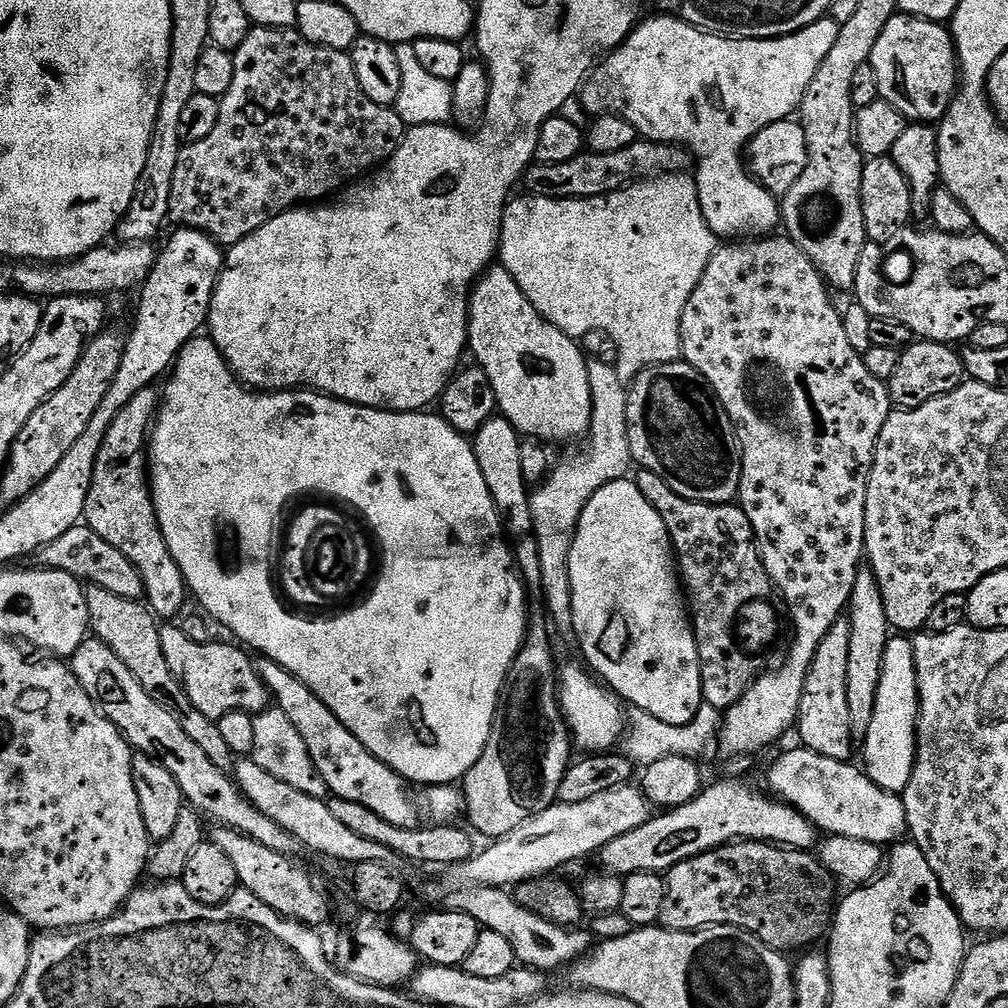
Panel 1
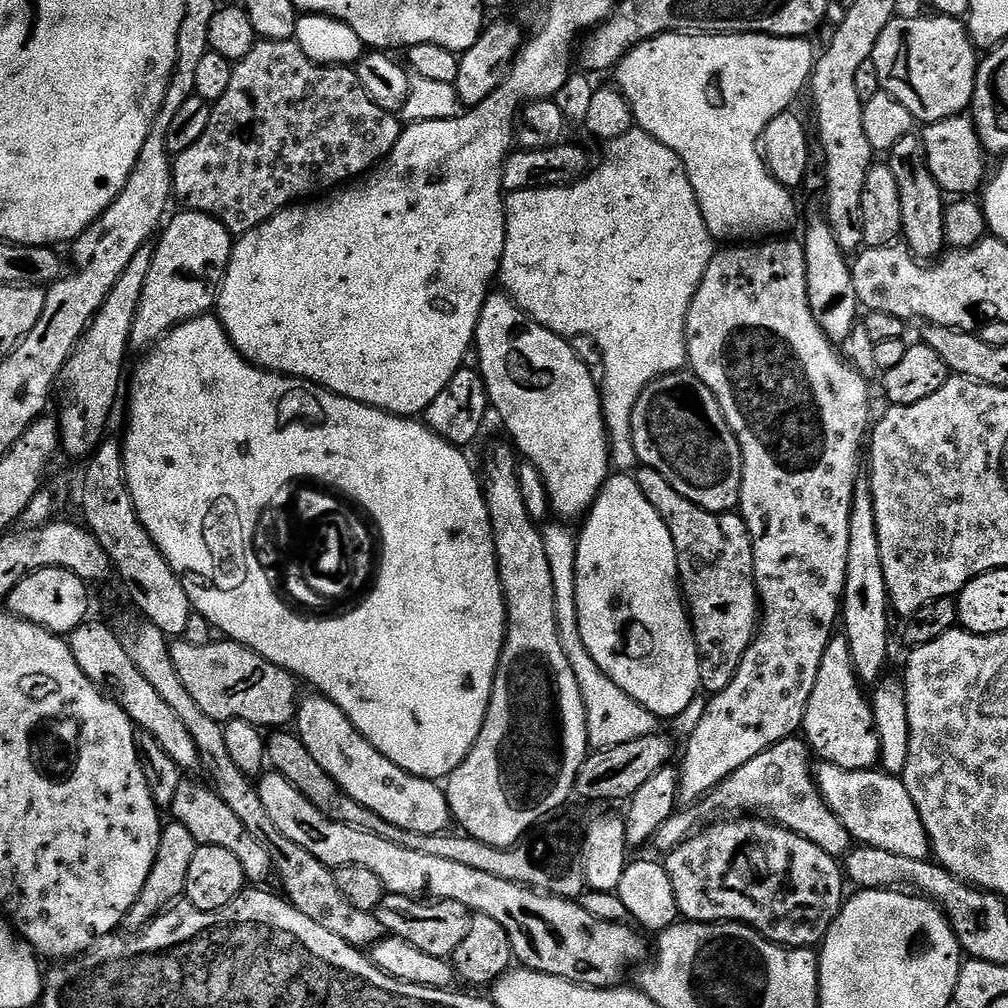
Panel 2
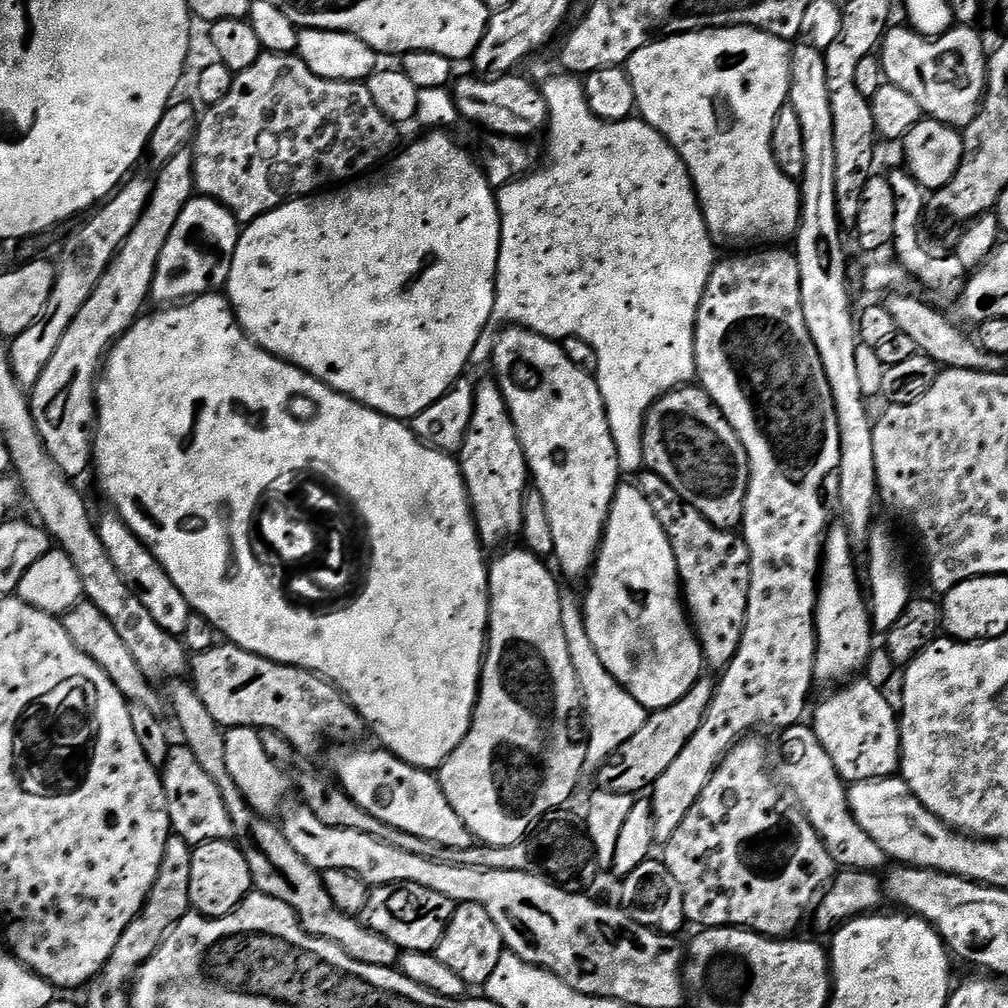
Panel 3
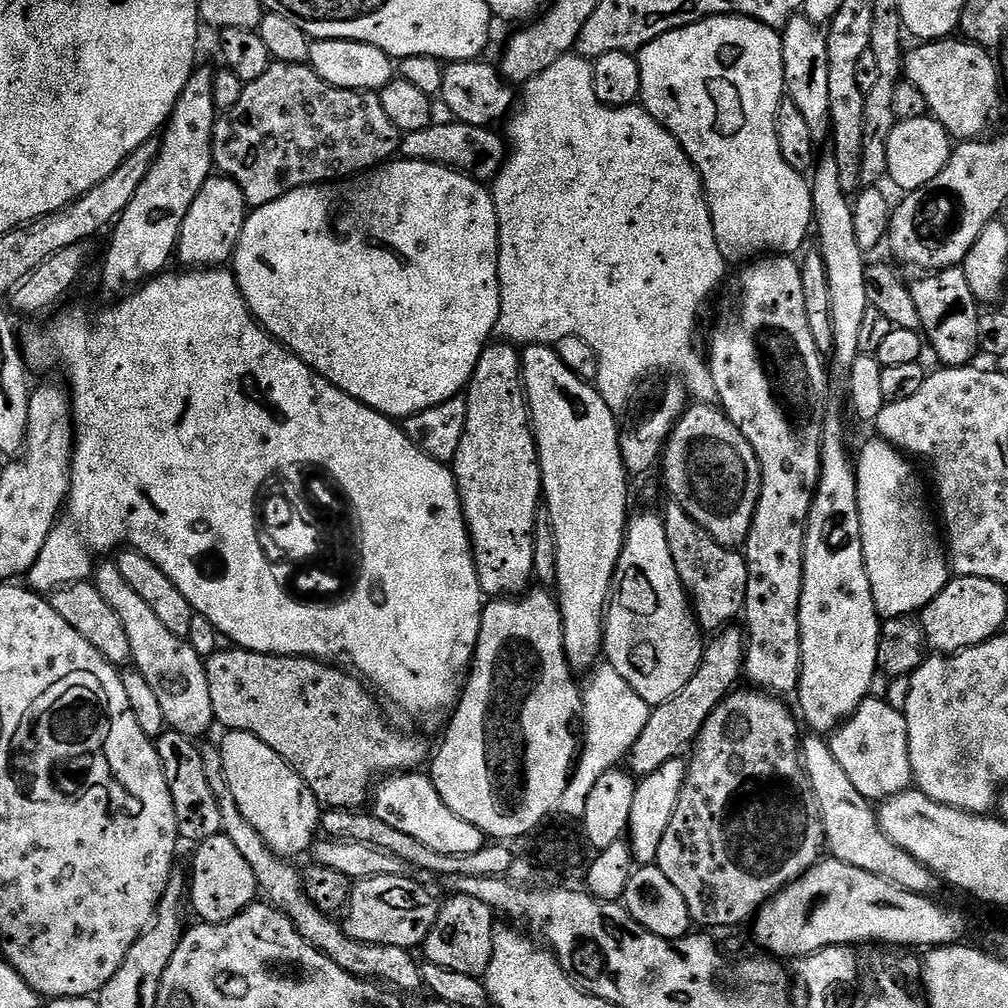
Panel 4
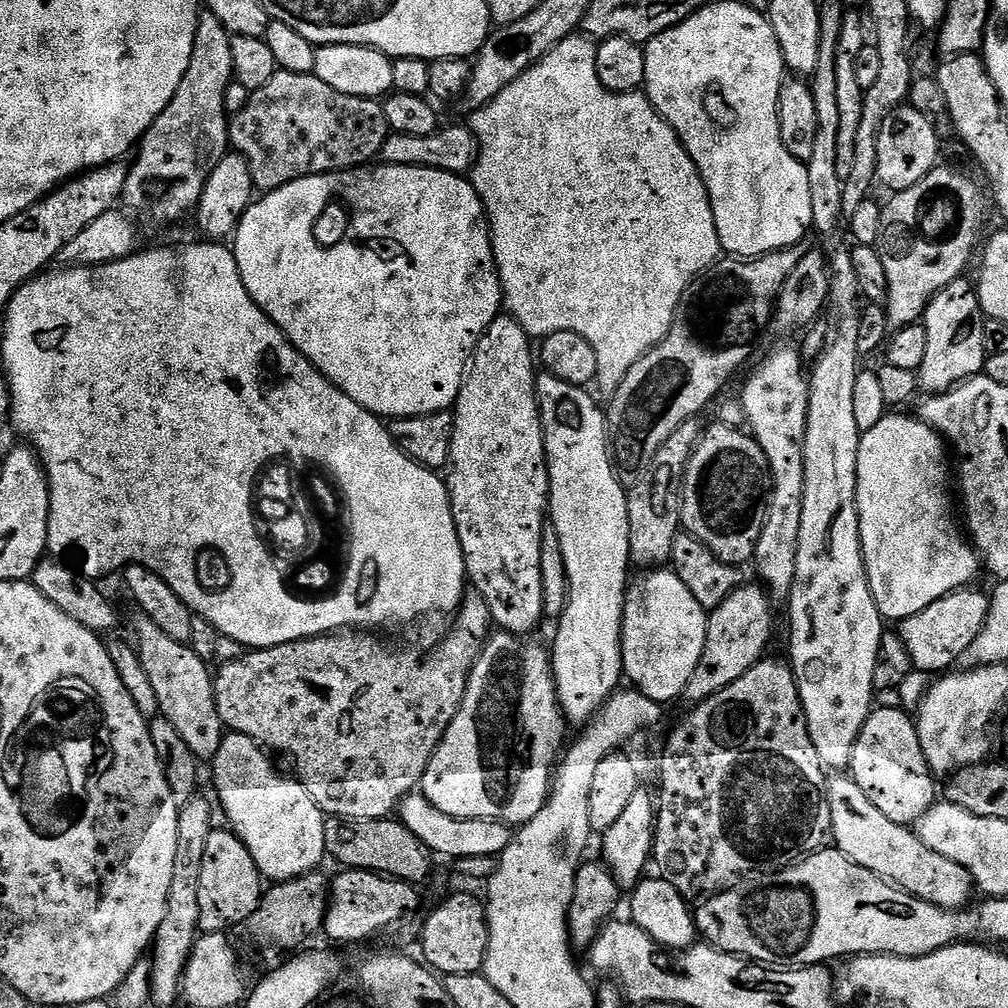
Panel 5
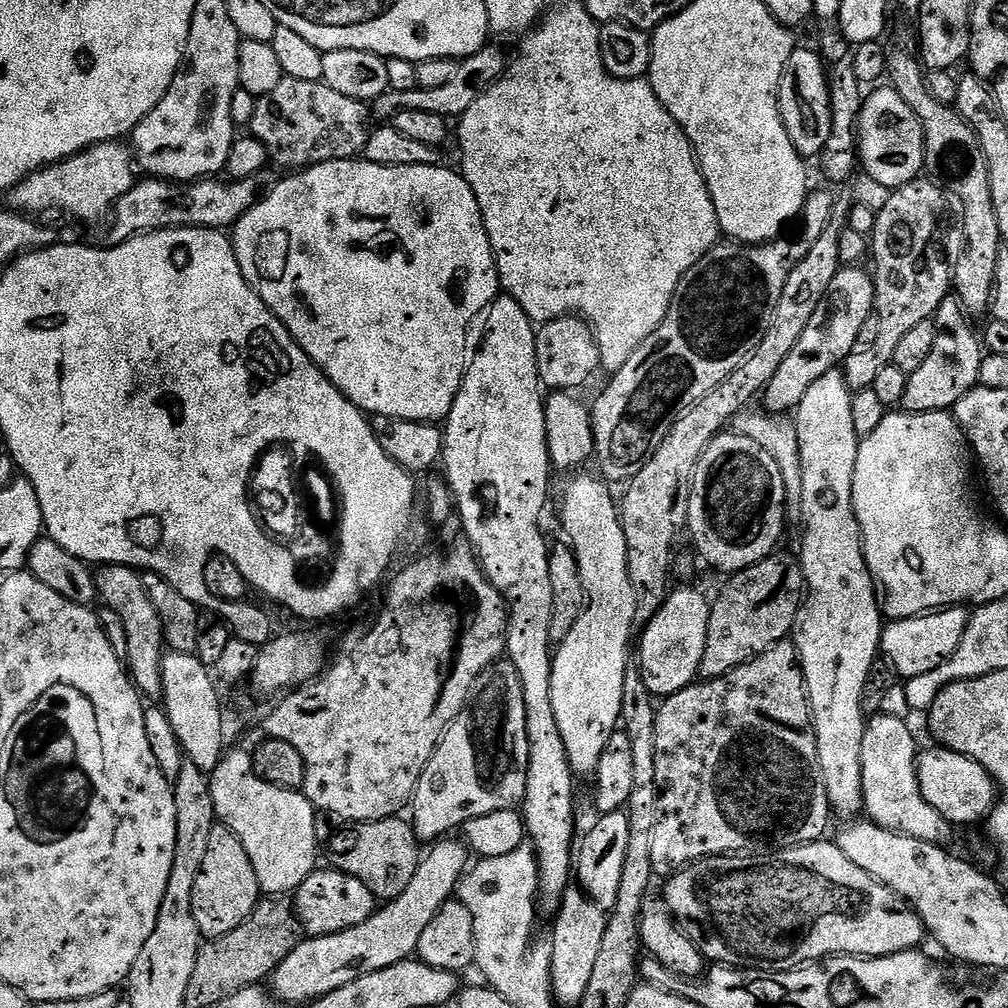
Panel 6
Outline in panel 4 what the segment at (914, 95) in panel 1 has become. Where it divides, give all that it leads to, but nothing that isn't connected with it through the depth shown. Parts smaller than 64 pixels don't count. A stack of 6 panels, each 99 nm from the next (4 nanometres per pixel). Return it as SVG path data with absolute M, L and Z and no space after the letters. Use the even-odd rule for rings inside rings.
M949 38L947 40L933 40L921 43L907 53L904 58L903 75L922 94L926 94L928 111L936 121L944 127L953 141L963 142L983 137L992 120L992 115L1000 108L1000 72L992 61L993 53L987 48L979 48L963 38Z

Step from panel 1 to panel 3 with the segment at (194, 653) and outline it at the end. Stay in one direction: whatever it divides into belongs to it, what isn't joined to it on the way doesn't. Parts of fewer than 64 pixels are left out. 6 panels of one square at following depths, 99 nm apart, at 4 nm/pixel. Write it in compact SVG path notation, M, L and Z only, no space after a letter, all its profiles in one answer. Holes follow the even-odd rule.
M227 642L221 643L219 646L213 646L205 652L195 653L190 660L190 680L194 685L196 692L202 698L202 702L206 706L206 710L210 710L210 718L214 718L214 722L218 722L220 727L227 730L229 728L254 728L257 730L265 730L269 728L272 732L277 732L290 747L296 752L301 752L304 756L312 756L327 740L336 740L332 742L356 742L360 736L360 731L365 731L366 725L364 719L356 713L354 706L342 693L339 692L328 680L323 680L321 676L314 672L307 672L304 668L295 668L289 664L279 664L273 660L262 658L253 652L247 652L241 648L237 648L234 644Z

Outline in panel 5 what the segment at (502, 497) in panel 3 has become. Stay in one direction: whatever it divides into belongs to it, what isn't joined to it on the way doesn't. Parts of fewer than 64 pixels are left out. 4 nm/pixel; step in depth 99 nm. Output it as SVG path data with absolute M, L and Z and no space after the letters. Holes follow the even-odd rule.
M501 314L496 317L494 322L490 322L490 326L482 334L482 338L472 354L470 367L464 377L464 385L454 405L452 417L454 434L450 442L450 458L446 469L448 497L454 514L454 526L458 530L458 542L462 546L467 579L470 581L471 587L479 592L482 598L486 598L493 621L497 625L500 624L499 627L503 631L513 632L515 636L522 637L532 634L544 616L544 580L546 581L546 565L542 552L544 550L544 525L548 512L548 455L544 449L544 427L540 421L540 402L536 398L538 364L534 359L534 344L533 348L532 344L533 341L526 334L526 330L522 330L522 326L511 316Z

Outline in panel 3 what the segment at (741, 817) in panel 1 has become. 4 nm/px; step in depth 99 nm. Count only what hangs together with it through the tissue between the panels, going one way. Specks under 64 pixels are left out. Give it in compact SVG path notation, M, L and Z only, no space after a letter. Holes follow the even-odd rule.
M798 723L793 728L783 729L781 736L784 736L780 740L784 747L784 761L780 764L779 779L783 787L787 791L789 788L793 798L800 803L799 811L814 826L836 865L854 872L879 873L879 868L886 864L884 852L878 842L874 842L874 838L870 838L870 834L858 826L852 811L848 809L848 788L845 781L840 779L838 770L834 770L830 754L822 750L816 733L811 727Z

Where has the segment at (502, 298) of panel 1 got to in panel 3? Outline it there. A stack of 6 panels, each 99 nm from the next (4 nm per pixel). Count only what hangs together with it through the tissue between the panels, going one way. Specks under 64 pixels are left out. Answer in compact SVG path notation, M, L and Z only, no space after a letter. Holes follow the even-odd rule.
M508 326L497 337L496 349L492 351L490 368L496 371L494 379L502 390L508 412L511 414L514 426L518 430L520 445L524 451L524 456L528 460L531 483L534 485L535 491L542 494L542 502L546 506L546 512L550 518L550 534L554 534L554 546L556 547L554 560L560 563L560 568L566 575L587 577L595 565L596 554L600 551L600 541L604 538L604 528L608 524L608 515L616 497L616 489L622 483L622 473L618 462L618 450L614 446L614 438L610 434L610 422L606 418L606 406L600 393L600 387L596 384L595 375L589 369L587 372L586 369L579 368L567 354L569 355L563 343L547 340L546 337L538 335L537 332L529 332L527 328Z

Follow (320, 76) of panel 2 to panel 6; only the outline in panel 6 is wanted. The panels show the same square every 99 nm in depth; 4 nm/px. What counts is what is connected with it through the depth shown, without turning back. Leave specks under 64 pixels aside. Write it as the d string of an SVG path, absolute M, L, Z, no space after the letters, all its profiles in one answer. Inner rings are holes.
M285 76L270 94L259 97L254 106L254 118L250 125L250 134L267 150L271 163L288 170L303 170L314 164L325 164L335 160L350 160L359 157L364 151L368 136L374 127L370 108L363 100L346 98L338 90L330 90L323 80L301 82L299 78Z

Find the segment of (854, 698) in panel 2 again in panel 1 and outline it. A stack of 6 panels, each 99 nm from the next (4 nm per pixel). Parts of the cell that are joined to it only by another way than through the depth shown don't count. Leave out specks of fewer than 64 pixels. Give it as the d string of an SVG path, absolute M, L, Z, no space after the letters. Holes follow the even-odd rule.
M841 618L830 626L814 662L806 674L806 686L802 690L800 703L799 743L805 748L814 750L826 758L851 761L854 741L850 728L850 709L846 707L846 658L850 655L850 626L847 619Z

